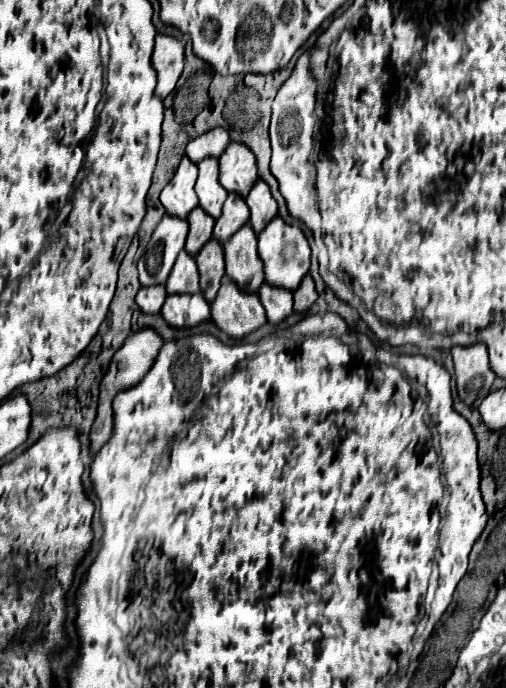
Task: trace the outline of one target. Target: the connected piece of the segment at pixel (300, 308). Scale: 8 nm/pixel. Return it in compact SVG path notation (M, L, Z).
M307 274L299 288L293 292L293 298L295 298L295 310L297 312L305 312L307 308L311 308L311 304L317 300L317 292L315 292L315 284L313 284L313 278Z

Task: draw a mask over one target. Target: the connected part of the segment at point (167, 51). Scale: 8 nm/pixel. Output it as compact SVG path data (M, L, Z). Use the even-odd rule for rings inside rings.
M157 34L151 64L157 70L155 94L159 98L165 98L175 88L175 84L181 76L181 70L183 70L183 52L185 52L185 48L179 40Z

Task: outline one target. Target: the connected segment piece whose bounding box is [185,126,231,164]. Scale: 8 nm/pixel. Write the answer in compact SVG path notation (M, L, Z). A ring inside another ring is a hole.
M217 126L217 128L211 128L211 130L203 132L201 136L193 138L193 140L187 144L185 154L187 154L187 158L189 158L191 162L197 164L199 160L203 160L203 158L207 158L207 156L215 156L215 158L217 158L217 156L227 148L229 142L231 142L231 136L229 136L227 128Z

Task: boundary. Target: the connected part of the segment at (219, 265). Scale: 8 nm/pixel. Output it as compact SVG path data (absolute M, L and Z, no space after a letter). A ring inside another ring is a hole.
M209 240L199 254L195 256L197 268L199 268L199 284L201 294L207 302L213 302L217 296L217 290L221 286L221 278L225 274L225 262L223 262L223 246L217 240Z

